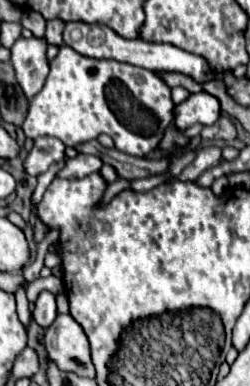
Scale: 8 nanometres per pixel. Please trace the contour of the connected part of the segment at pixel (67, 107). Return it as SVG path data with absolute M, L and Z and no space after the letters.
M61 46L43 90L29 104L21 128L27 138L55 136L65 146L109 134L117 150L145 156L159 146L163 122L173 122L173 108L171 88L155 72L117 60L87 58L69 46Z

